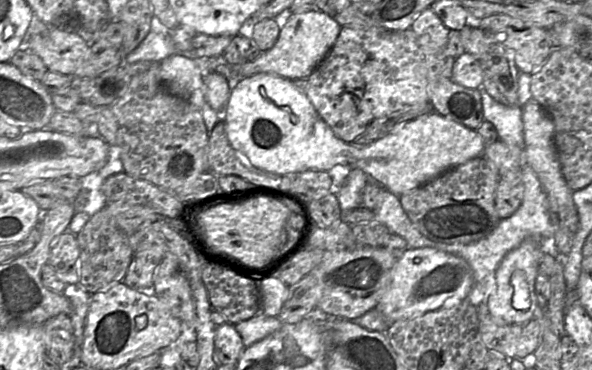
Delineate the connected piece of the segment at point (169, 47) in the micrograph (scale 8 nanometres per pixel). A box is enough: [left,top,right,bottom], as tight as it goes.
[125,16,194,64]

